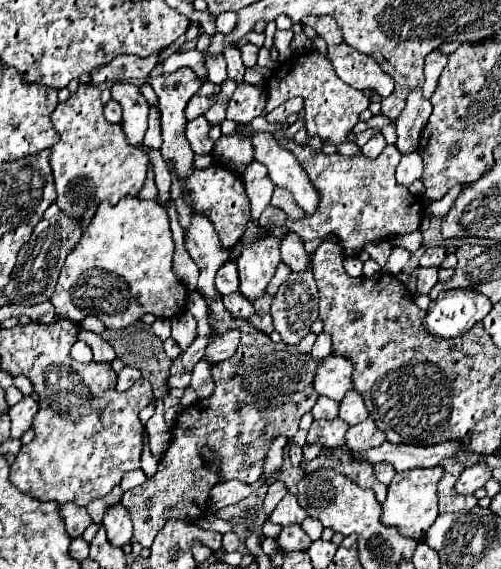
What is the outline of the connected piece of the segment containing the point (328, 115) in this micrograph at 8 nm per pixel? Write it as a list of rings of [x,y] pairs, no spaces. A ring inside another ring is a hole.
[[[311,50],[303,56],[291,58],[287,64],[283,64],[277,72],[271,74],[267,80],[267,90],[269,90],[269,100],[267,100],[267,112],[271,108],[277,108],[285,104],[287,100],[301,96],[305,102],[305,128],[307,134],[321,136],[321,140],[331,140],[333,144],[339,144],[347,140],[349,130],[359,120],[359,114],[369,106],[369,98],[361,90],[353,90],[353,86],[345,86],[341,78],[337,78],[331,62],[319,54],[317,50]]]

